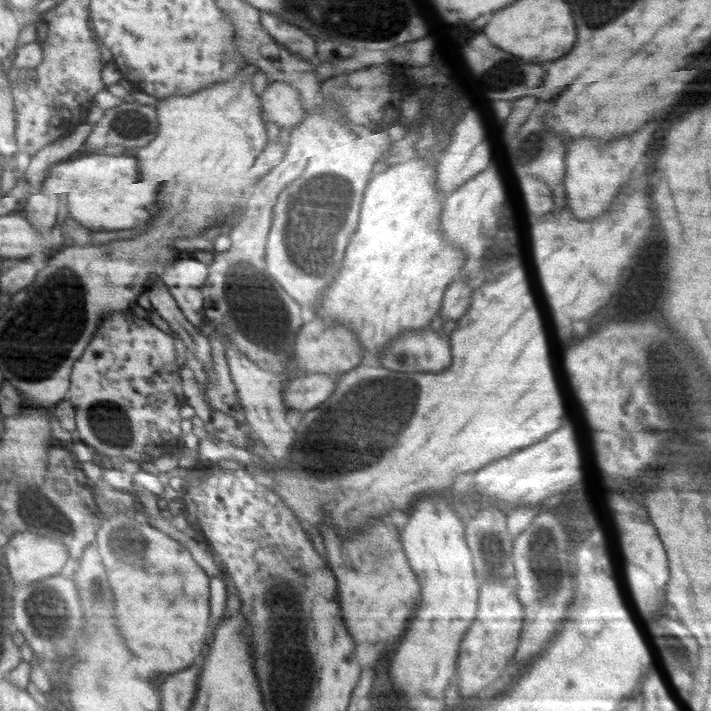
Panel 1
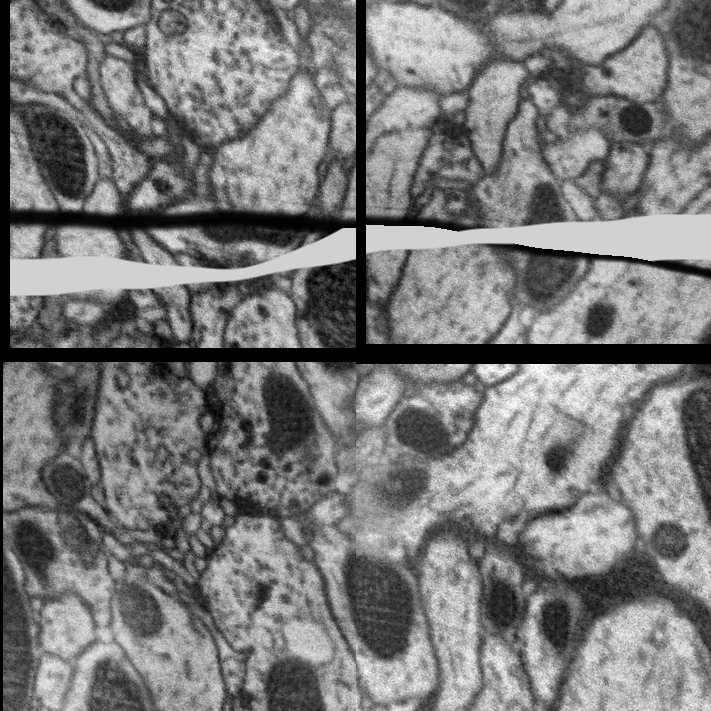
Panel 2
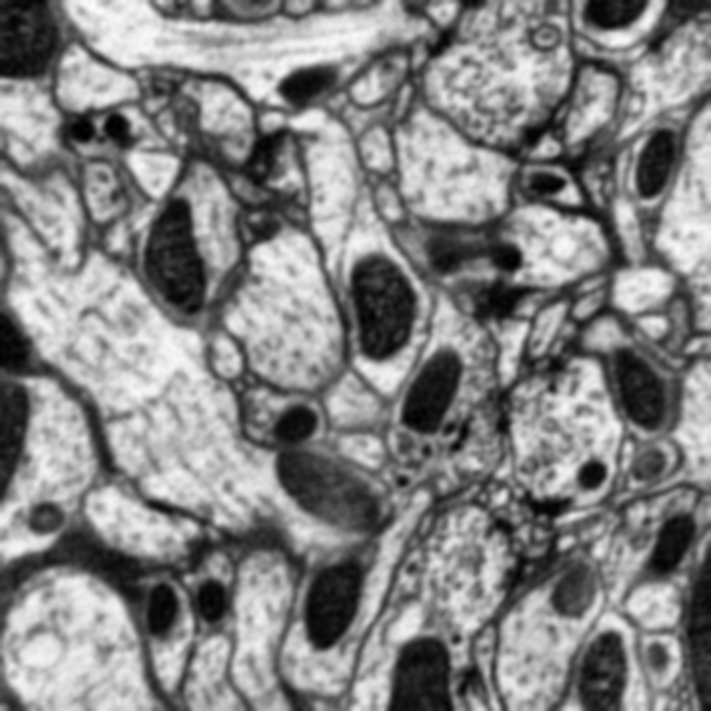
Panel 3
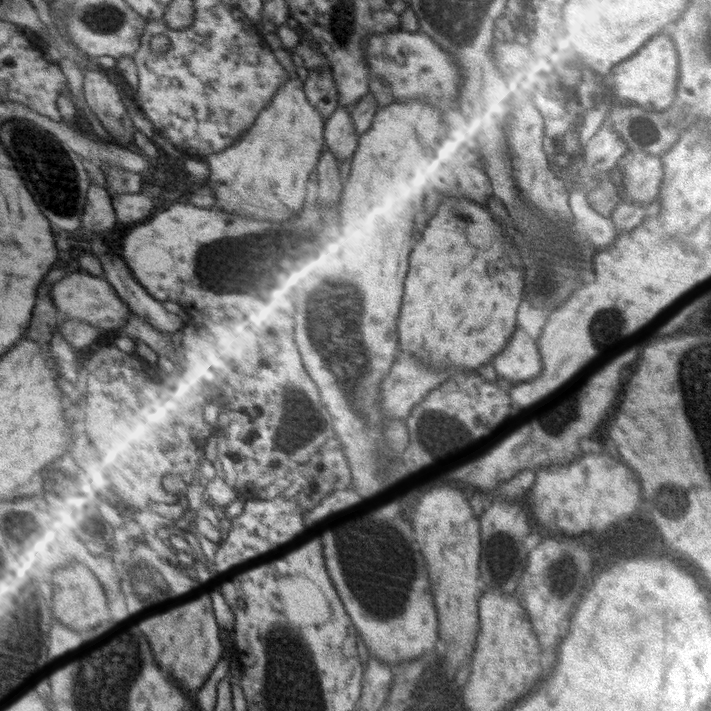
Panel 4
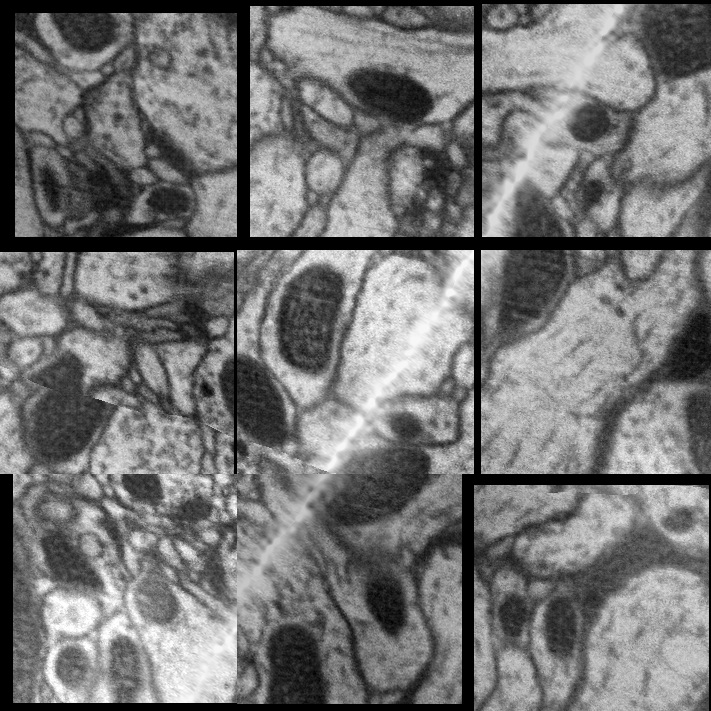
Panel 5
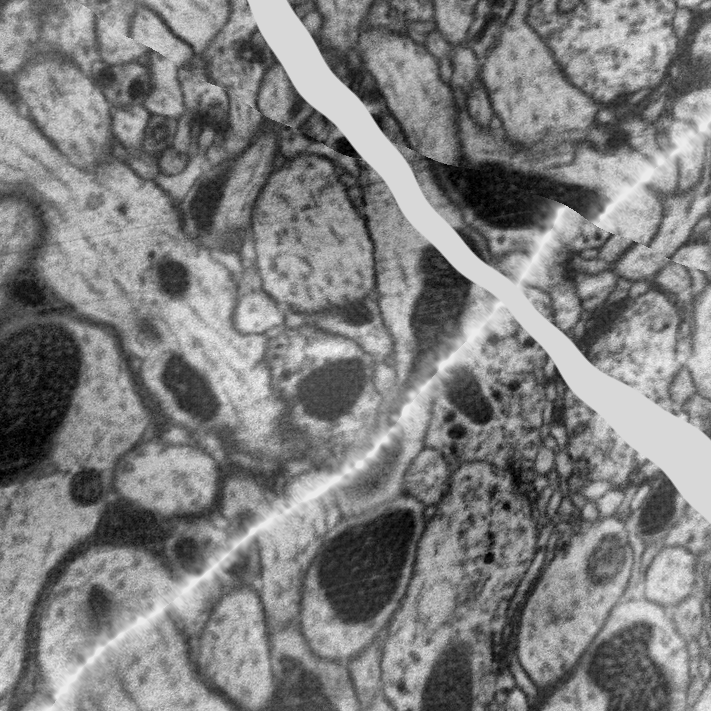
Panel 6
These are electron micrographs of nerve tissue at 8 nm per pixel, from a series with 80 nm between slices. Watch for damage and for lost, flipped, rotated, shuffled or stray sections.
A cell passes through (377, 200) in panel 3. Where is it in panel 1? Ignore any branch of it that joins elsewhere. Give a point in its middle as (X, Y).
(248, 308)

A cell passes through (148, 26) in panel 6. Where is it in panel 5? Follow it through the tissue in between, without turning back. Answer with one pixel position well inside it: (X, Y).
(621, 77)

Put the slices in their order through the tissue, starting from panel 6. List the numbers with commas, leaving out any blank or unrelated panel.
6, 4, 2, 3, 5, 1

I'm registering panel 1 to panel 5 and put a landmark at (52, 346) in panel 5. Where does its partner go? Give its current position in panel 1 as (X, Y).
(52, 268)

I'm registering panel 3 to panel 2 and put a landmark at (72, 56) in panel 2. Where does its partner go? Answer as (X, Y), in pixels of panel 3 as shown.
(645, 71)

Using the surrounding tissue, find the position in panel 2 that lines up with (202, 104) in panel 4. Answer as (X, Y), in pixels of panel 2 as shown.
(214, 85)

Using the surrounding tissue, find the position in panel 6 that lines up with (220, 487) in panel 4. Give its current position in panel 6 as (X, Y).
(539, 463)

